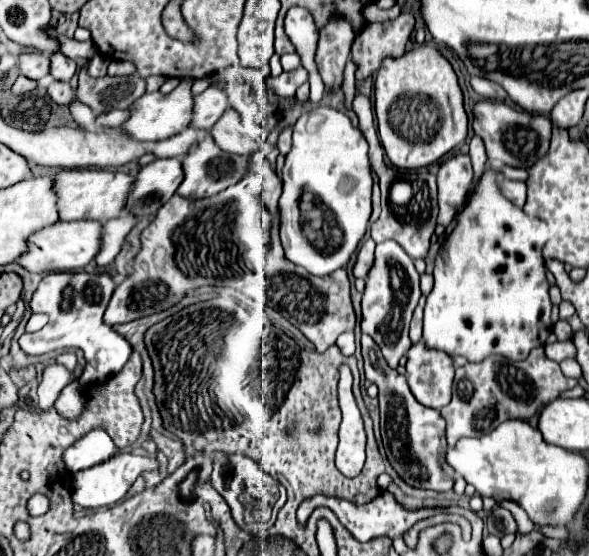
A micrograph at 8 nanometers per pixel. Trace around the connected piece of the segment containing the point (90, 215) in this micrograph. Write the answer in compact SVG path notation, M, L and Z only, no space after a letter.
M64 169L54 175L54 191L58 195L60 219L94 219L94 221L110 221L120 217L128 209L128 197L134 189L134 177L122 171L106 171L106 169Z

